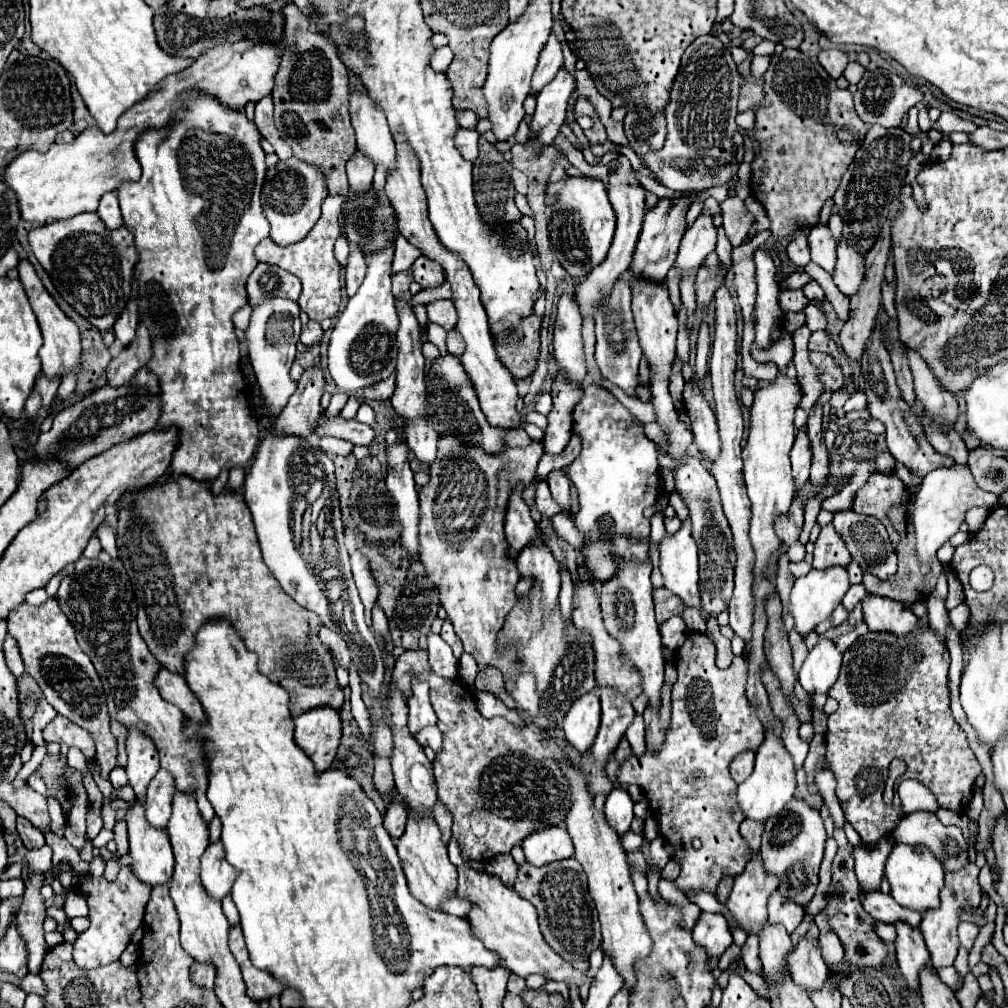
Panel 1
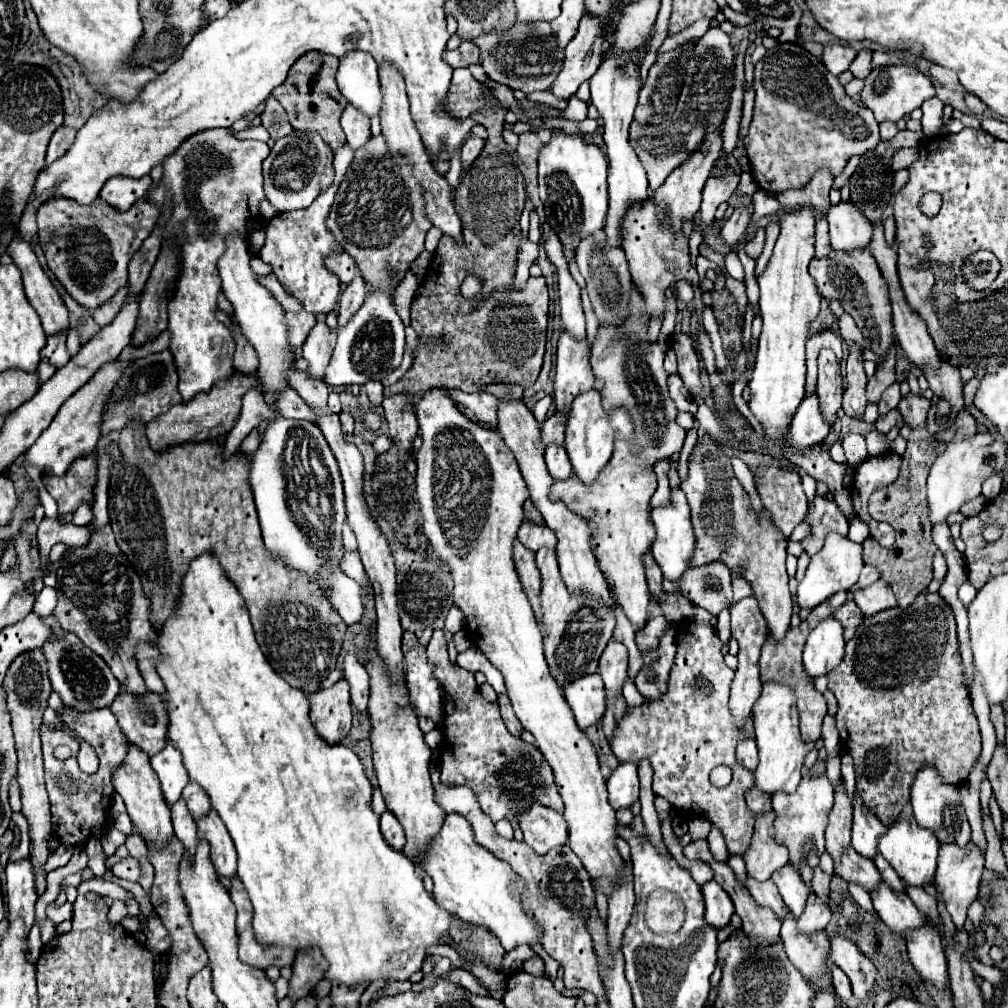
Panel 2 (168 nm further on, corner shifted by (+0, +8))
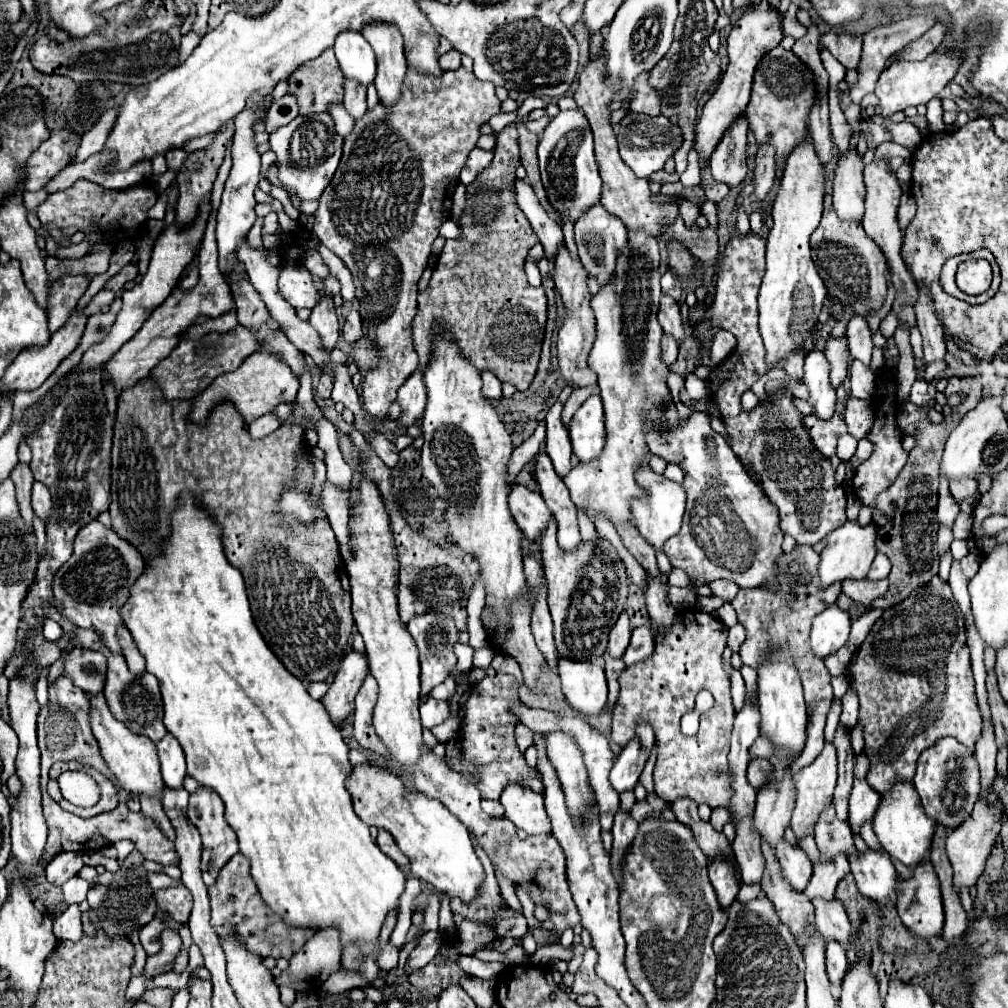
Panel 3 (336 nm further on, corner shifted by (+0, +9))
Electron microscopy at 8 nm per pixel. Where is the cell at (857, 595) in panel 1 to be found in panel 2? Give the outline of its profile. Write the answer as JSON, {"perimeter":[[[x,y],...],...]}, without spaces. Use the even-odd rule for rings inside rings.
{"perimeter":[[[864,566],[864,570],[862,570],[862,574],[860,574],[856,586],[858,586],[858,588],[866,588],[866,586],[870,586],[872,582],[876,582],[878,578],[880,578],[880,576],[878,576],[878,570],[876,570],[876,568]]]}

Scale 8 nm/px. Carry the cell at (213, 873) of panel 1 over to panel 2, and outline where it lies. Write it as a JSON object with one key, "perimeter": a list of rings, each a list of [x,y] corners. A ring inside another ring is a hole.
{"perimeter":[[[210,810],[208,816],[200,818],[198,830],[200,830],[200,836],[206,836],[206,840],[210,842],[210,860],[218,876],[234,878],[236,876],[236,848],[218,812]]]}

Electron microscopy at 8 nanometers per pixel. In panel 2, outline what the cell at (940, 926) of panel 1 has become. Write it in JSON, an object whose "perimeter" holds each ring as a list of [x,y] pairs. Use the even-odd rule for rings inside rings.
{"perimeter":[[[968,842],[966,848],[958,848],[956,844],[942,844],[940,846],[940,858],[938,858],[938,870],[934,876],[934,886],[948,910],[950,918],[952,918],[956,930],[964,928],[966,910],[976,900],[982,872],[984,872],[984,854],[972,842]]]}

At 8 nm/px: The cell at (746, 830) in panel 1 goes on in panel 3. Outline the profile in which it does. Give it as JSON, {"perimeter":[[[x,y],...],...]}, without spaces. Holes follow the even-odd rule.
{"perimeter":[[[752,759],[748,765],[748,783],[754,789],[760,789],[768,777],[772,775],[772,767],[768,763],[768,759]]]}

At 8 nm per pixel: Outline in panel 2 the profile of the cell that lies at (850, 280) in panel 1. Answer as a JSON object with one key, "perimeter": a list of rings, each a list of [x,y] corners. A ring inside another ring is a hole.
{"perimeter":[[[840,202],[836,206],[830,206],[826,220],[830,224],[830,246],[834,252],[868,248],[874,228],[862,220],[862,212],[858,212],[854,204]]]}

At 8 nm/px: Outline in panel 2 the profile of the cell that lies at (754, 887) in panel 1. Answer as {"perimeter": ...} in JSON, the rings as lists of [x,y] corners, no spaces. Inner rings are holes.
{"perimeter":[[[774,812],[766,816],[756,816],[752,844],[744,856],[746,870],[750,878],[770,880],[770,876],[788,864],[788,852],[780,844],[774,844]]]}

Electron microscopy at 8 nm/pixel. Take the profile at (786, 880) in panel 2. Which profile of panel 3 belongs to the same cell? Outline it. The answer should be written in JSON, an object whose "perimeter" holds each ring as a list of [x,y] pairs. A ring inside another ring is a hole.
{"perimeter":[[[780,839],[776,845],[776,857],[790,885],[796,891],[804,891],[812,875],[812,861],[808,859],[808,855],[800,847],[790,845],[786,839]]]}

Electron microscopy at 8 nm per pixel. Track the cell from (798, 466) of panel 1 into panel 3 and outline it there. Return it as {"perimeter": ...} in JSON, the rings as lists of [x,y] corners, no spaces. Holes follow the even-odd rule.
{"perimeter":[[[814,349],[806,357],[804,385],[808,385],[810,389],[808,403],[816,409],[816,417],[830,419],[834,415],[836,391],[830,385],[830,363],[820,349]]]}

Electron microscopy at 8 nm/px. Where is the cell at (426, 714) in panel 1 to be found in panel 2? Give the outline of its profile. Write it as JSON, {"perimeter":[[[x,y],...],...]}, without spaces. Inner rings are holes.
{"perimeter":[[[404,632],[402,652],[406,662],[406,686],[410,692],[410,702],[416,716],[426,716],[442,724],[442,686],[430,674],[430,664],[426,660],[426,646],[418,644],[416,634]]]}

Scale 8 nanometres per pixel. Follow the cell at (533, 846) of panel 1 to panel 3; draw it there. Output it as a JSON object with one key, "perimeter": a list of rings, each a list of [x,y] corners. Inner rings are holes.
{"perimeter":[[[508,783],[500,795],[500,803],[506,809],[506,819],[518,829],[524,829],[528,835],[550,833],[550,819],[544,809],[542,793],[536,793],[522,783]]]}

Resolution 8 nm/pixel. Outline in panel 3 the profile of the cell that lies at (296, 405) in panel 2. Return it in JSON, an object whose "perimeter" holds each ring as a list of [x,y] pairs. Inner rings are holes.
{"perimeter":[[[260,351],[260,353],[250,355],[236,371],[220,375],[218,379],[214,379],[214,383],[200,397],[196,397],[194,409],[190,413],[190,419],[194,423],[204,423],[206,417],[208,417],[208,413],[210,413],[210,409],[218,401],[230,399],[236,405],[236,409],[240,411],[240,415],[244,417],[246,425],[248,425],[256,417],[274,411],[278,403],[282,403],[282,401],[286,401],[286,403],[294,401],[299,387],[299,379],[292,373],[292,369],[286,363],[282,363],[280,355],[274,355],[270,351],[266,351],[266,353]]]}

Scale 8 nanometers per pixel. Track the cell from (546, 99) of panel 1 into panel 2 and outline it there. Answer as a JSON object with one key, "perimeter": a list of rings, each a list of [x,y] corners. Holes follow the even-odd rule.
{"perimeter":[[[584,16],[580,20],[576,36],[566,46],[562,70],[552,82],[550,92],[562,100],[574,96],[578,86],[584,80],[590,80],[598,70],[598,66],[602,64],[602,50],[604,40],[602,28],[598,28],[598,20],[590,20],[590,16]]]}

